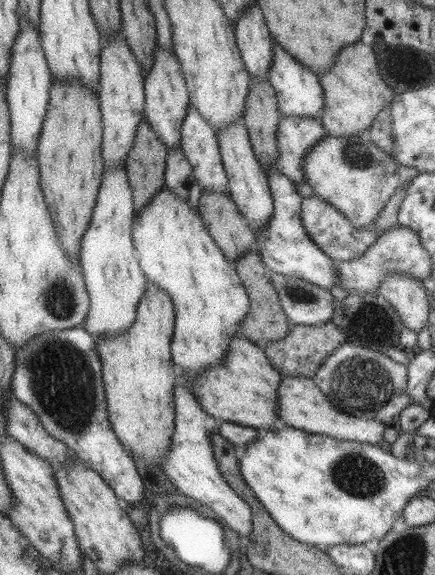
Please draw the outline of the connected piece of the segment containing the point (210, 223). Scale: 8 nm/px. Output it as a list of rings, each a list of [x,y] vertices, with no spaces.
[[[201,189],[196,210],[208,234],[229,261],[236,261],[246,250],[256,251],[254,232],[228,193]]]

